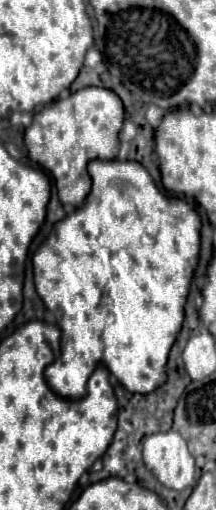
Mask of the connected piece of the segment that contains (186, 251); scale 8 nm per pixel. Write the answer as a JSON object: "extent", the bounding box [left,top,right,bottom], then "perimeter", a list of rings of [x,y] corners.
{"extent":[31,160,199,398],"perimeter":[[[91,160],[89,162],[89,176],[91,176],[91,192],[87,194],[83,206],[79,206],[73,214],[65,216],[63,220],[55,222],[51,234],[43,240],[43,244],[35,250],[31,262],[33,262],[33,278],[35,278],[35,288],[39,292],[39,296],[43,298],[45,306],[53,312],[57,326],[61,328],[61,356],[51,362],[45,368],[45,378],[47,384],[51,386],[53,392],[57,392],[63,398],[83,398],[85,396],[85,386],[89,376],[93,374],[93,370],[103,364],[129,392],[153,392],[157,386],[161,386],[161,382],[165,382],[165,364],[167,364],[167,356],[169,350],[175,342],[175,336],[181,330],[183,324],[183,308],[185,308],[185,300],[187,300],[187,290],[191,284],[191,276],[193,270],[197,266],[197,258],[199,258],[199,216],[195,214],[195,210],[189,208],[189,204],[181,198],[175,196],[167,196],[163,192],[159,192],[159,188],[155,186],[153,178],[149,176],[149,172],[133,160]]]}

